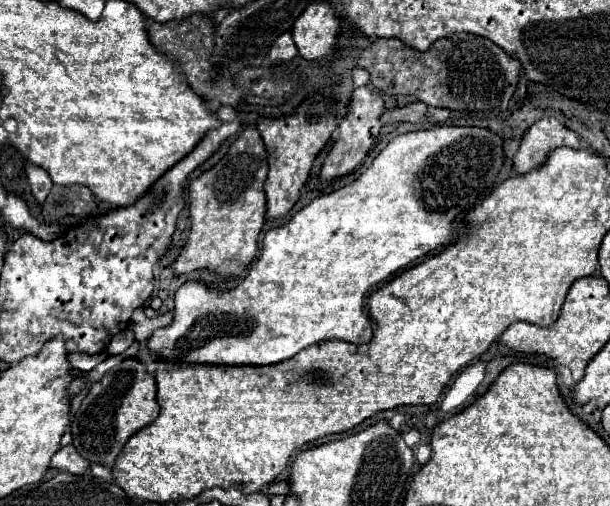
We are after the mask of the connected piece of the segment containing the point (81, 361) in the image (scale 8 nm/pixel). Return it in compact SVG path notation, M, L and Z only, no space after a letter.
M71 353L68 355L69 363L77 370L81 372L89 372L104 361L106 357L104 354L97 355L97 356L78 356L75 353Z

